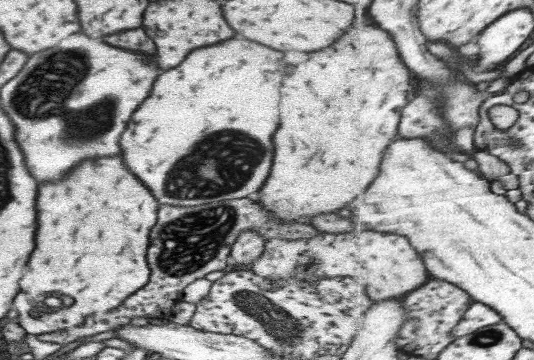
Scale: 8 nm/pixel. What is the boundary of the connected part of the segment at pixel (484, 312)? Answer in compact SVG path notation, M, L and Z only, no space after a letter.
M474 302L472 307L465 313L463 320L451 332L451 337L454 340L465 338L468 334L475 334L475 331L502 322L504 322L503 317L495 309L481 302Z

